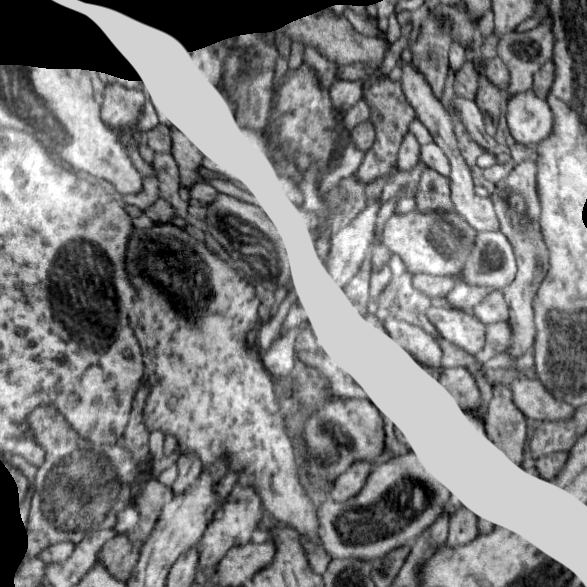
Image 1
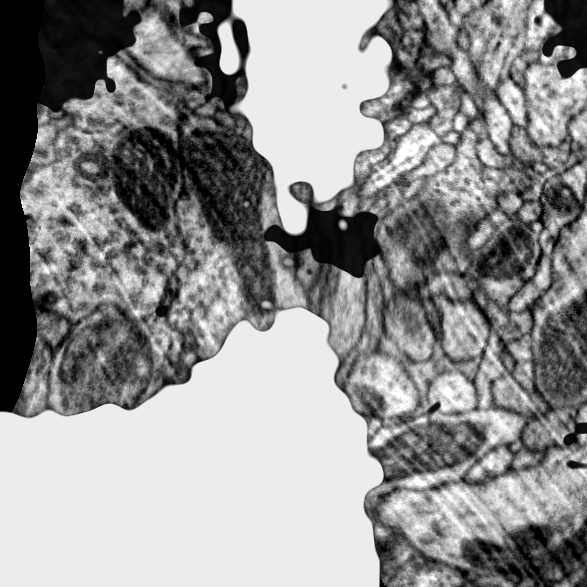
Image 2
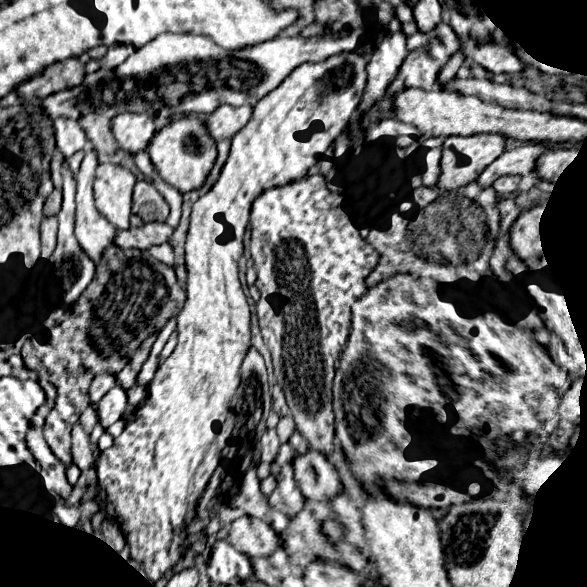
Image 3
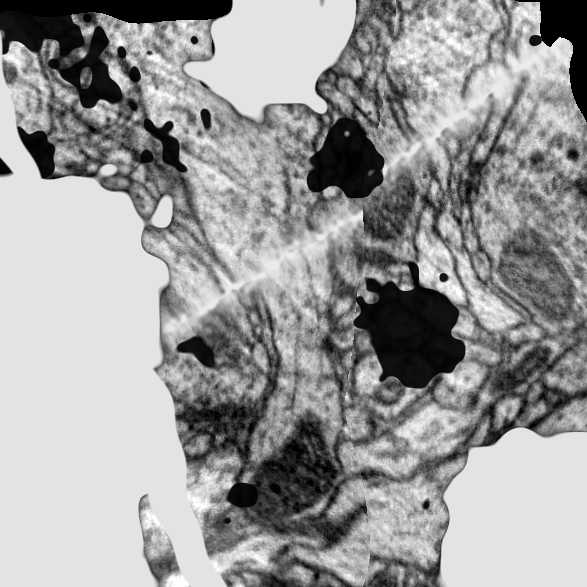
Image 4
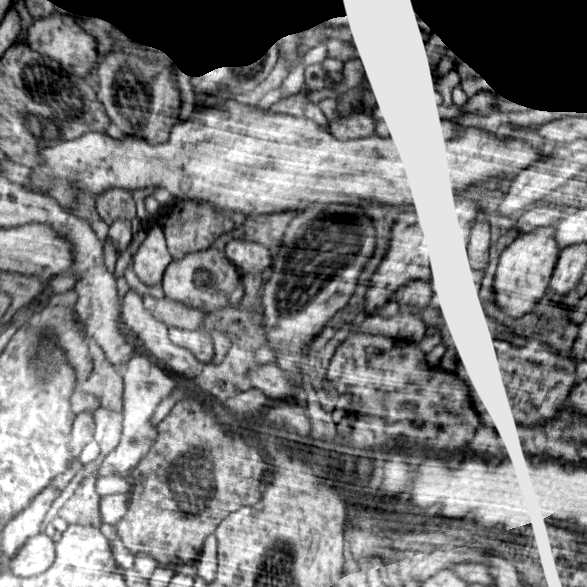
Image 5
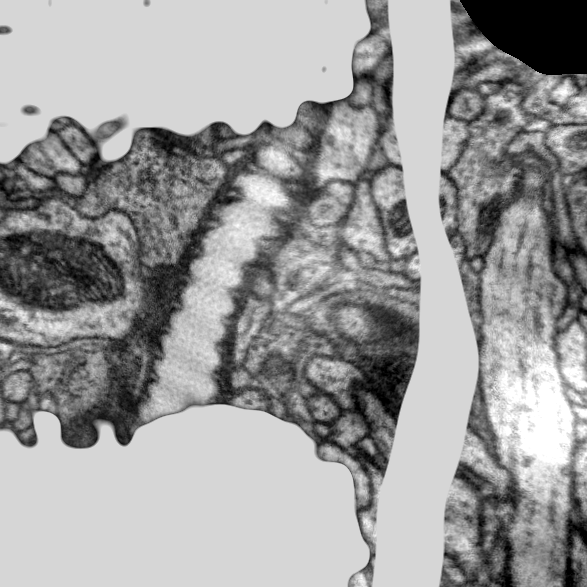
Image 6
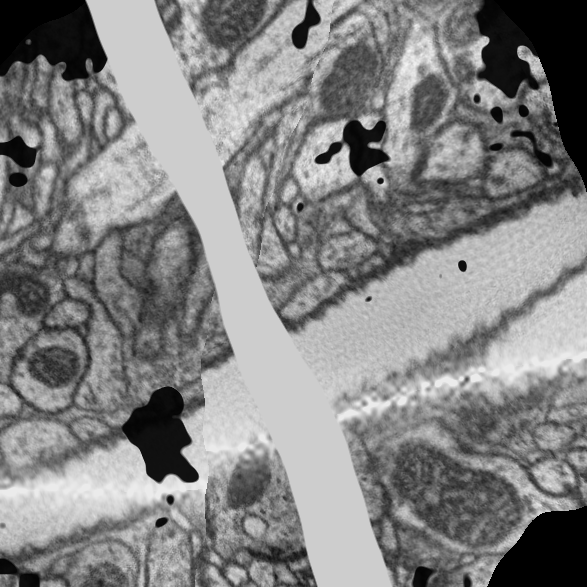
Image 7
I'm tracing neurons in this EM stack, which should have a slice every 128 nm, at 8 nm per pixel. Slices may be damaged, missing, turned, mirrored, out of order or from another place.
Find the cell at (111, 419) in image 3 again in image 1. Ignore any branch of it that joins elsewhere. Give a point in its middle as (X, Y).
(349, 250)

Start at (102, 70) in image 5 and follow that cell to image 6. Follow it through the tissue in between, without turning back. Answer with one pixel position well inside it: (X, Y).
(582, 145)

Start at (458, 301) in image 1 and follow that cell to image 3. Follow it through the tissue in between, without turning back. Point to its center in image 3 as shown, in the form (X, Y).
(151, 233)

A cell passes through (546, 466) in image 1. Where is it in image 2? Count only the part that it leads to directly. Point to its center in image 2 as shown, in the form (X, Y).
(527, 458)

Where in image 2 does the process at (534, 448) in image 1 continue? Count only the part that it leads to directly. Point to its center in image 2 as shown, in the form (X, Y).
(557, 427)

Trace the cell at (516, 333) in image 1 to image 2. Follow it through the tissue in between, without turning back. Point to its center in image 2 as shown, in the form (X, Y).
(563, 200)

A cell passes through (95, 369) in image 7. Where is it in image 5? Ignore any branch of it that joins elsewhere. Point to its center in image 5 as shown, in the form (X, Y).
(174, 313)

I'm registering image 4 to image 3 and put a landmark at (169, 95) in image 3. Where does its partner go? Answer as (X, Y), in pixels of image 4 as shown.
(425, 419)

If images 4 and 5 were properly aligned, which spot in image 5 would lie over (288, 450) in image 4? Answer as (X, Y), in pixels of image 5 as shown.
(323, 267)

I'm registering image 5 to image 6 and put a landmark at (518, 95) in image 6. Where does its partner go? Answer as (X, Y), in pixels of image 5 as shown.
(96, 195)

